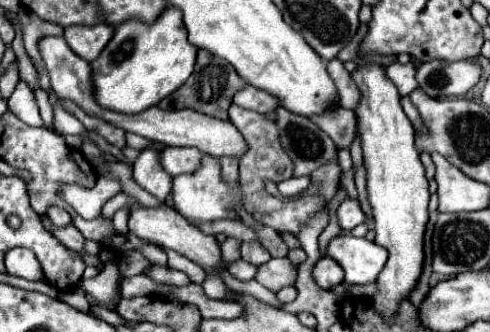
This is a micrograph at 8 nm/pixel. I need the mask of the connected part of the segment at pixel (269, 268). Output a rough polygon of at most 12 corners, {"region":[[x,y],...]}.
{"region":[[270,259],[256,271],[256,281],[272,291],[296,283],[296,265]]}

